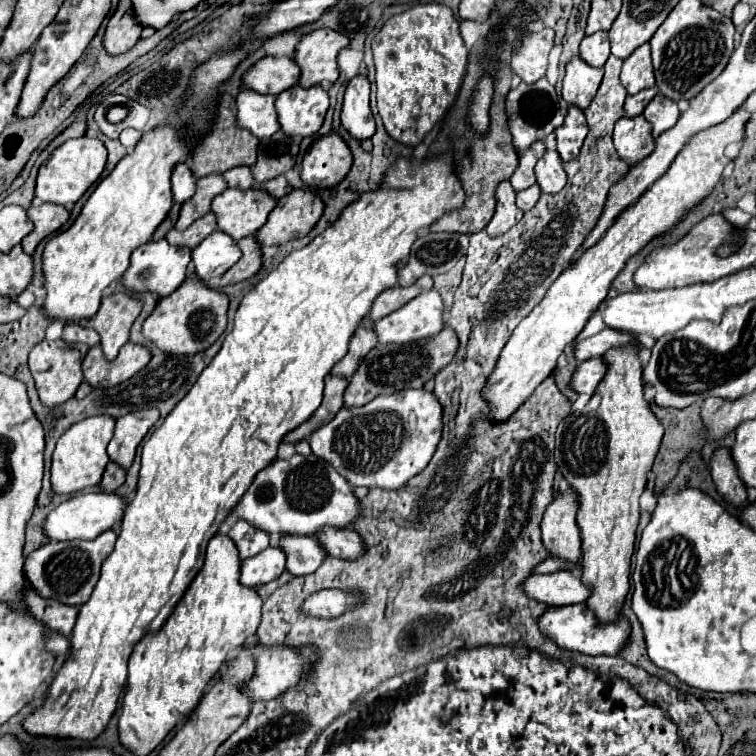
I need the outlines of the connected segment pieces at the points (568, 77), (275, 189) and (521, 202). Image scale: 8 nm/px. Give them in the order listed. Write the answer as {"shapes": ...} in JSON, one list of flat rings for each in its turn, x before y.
{"shapes":[[[575,56,567,64,567,74,563,78,563,100,581,110,589,106,597,88,603,80,603,68,589,66,585,60]],[[277,176,277,178,273,178,273,180,265,182,265,184,261,184,259,188,269,190,269,194,273,194,275,198,283,198,283,196,289,192,289,184,287,184,285,176]],[[533,184,533,186,529,186,527,190,517,192,517,206,527,212,527,210,531,210,531,208,537,204,539,196,541,196,541,190,539,190,537,184]]]}

